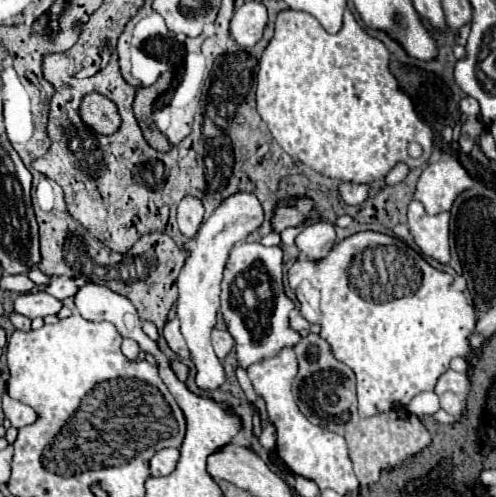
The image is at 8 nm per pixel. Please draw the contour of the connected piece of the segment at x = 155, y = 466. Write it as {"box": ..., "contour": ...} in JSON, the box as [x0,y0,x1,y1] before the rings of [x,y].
{"box":[150,449,178,477],"contour":[[[162,449],[158,451],[152,459],[150,459],[150,473],[152,477],[162,477],[162,475],[170,475],[176,469],[178,463],[178,449]]]}

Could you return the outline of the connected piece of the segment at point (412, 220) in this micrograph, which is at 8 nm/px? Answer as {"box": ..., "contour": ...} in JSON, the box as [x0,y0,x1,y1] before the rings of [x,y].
{"box":[408,201,450,263],"contour":[[[412,201],[408,207],[408,227],[414,237],[414,243],[420,251],[438,263],[449,263],[449,222],[450,213],[440,215],[426,215],[422,203]]]}

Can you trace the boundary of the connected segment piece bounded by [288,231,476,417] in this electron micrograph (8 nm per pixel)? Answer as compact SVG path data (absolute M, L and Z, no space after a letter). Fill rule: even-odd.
M374 231L354 233L336 243L322 261L312 263L298 259L288 271L288 283L298 299L302 317L310 323L320 323L320 337L332 347L334 357L354 371L360 417L372 417L390 411L394 403L408 405L414 395L432 391L438 377L448 371L450 359L464 357L470 351L468 339L474 331L476 317L474 307L468 305L466 294L454 291L448 273L430 267L414 249L396 237ZM358 269L366 273L366 289L370 297L366 297L364 291L358 291L352 281L352 275ZM374 279L378 285L378 297L372 293Z

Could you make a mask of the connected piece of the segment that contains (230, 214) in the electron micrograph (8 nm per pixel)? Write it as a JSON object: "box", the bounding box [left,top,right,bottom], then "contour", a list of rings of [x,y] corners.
{"box":[176,193,264,391],"contour":[[[236,193],[228,199],[224,199],[208,221],[202,223],[198,235],[196,235],[196,247],[192,247],[184,269],[178,277],[178,303],[176,313],[182,323],[182,335],[186,339],[186,345],[190,349],[190,357],[196,365],[194,381],[200,389],[216,391],[226,381],[226,373],[218,357],[214,355],[214,349],[210,345],[210,331],[216,325],[216,313],[220,307],[220,281],[222,281],[222,269],[226,265],[228,253],[234,247],[236,241],[244,241],[254,229],[260,227],[264,221],[262,207],[252,193]]]}

